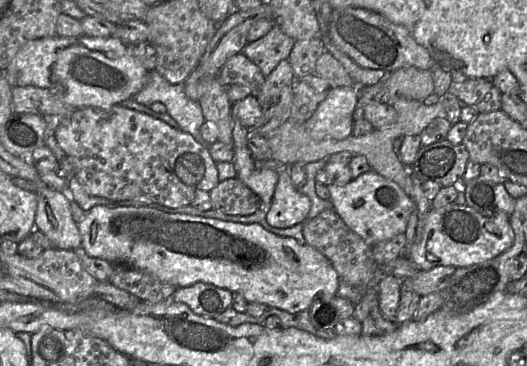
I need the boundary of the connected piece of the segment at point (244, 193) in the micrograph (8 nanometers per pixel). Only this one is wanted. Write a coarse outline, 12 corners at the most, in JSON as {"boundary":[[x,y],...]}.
{"boundary":[[239,178],[220,181],[210,192],[212,208],[251,215],[260,198]]}

